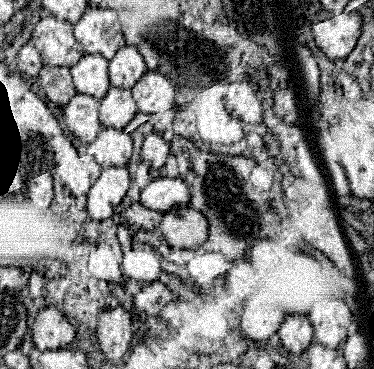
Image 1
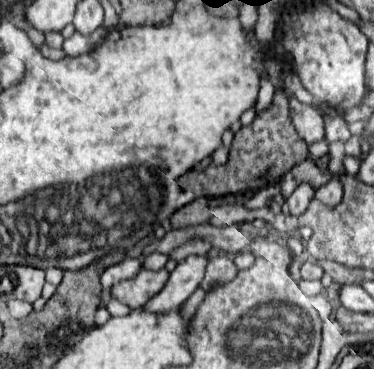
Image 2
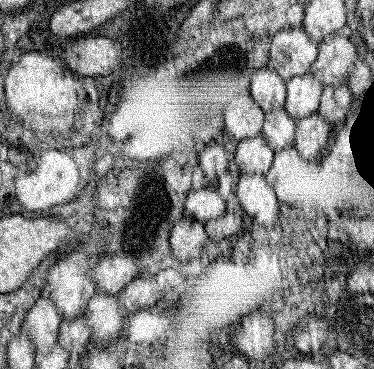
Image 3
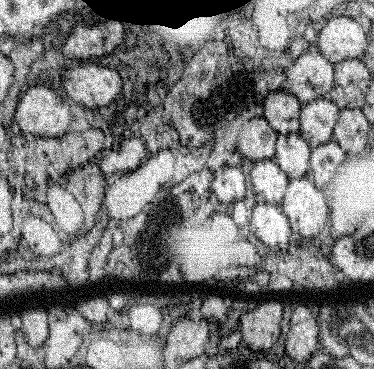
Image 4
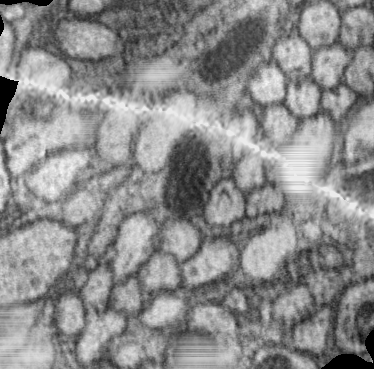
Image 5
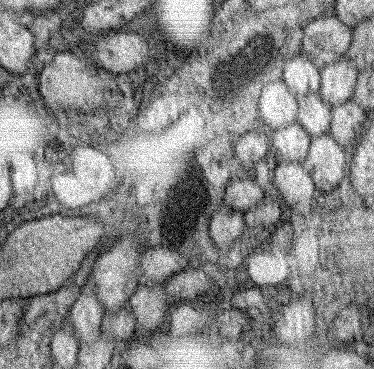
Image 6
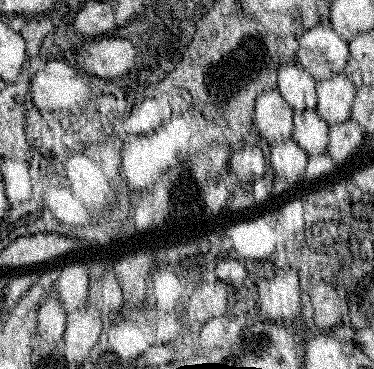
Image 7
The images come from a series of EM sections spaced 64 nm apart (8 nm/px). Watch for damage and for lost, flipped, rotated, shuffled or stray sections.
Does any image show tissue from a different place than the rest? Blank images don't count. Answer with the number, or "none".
2

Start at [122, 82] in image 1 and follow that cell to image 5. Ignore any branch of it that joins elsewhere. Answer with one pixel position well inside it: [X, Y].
[293, 54]

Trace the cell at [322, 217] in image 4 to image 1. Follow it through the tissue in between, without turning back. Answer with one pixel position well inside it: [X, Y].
[77, 170]

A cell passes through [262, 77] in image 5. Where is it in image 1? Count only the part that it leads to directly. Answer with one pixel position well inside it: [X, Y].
[153, 94]

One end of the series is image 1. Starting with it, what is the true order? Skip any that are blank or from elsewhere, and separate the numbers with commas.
1, 3, 6, 7, 4, 5

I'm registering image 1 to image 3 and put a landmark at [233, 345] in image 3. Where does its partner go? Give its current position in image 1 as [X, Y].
[143, 332]

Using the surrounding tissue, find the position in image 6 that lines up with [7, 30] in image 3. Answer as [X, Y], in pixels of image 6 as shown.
[40, 30]

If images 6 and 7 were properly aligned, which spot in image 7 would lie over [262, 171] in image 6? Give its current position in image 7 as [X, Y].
[259, 193]

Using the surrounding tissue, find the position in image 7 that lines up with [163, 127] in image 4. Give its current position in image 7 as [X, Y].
[176, 91]

